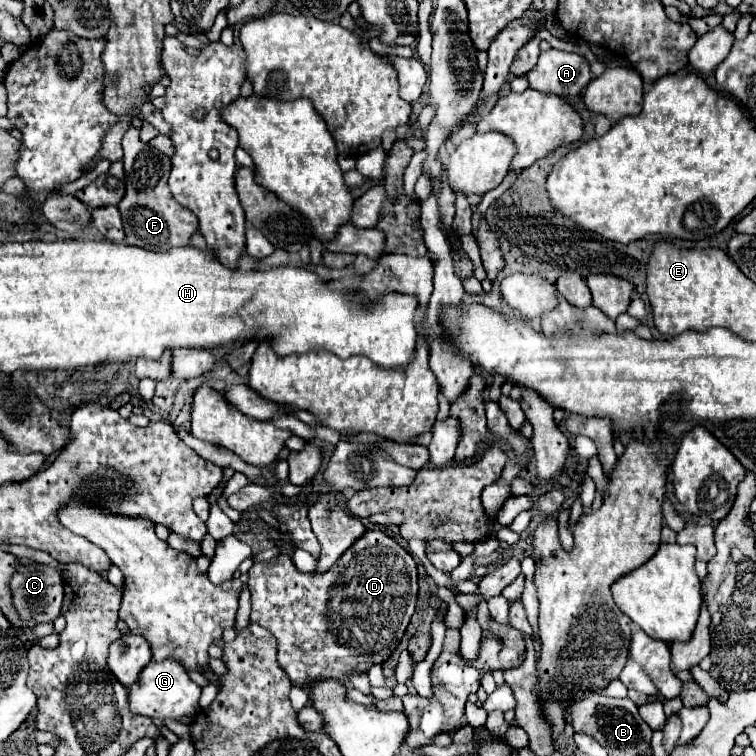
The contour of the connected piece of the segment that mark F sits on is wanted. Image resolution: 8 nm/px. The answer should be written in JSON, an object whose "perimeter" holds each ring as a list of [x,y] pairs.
{"perimeter":[[[153,151],[149,159],[123,159],[125,163],[125,195],[117,205],[123,217],[125,243],[151,251],[169,251],[171,247],[187,247],[193,233],[199,229],[195,213],[179,205],[169,191],[167,179],[171,173],[171,159]]]}

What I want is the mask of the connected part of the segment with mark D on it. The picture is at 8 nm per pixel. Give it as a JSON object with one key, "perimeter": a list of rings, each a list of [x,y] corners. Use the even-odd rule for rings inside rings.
{"perimeter":[[[369,529],[337,559],[333,569],[323,575],[299,573],[289,555],[279,555],[277,565],[273,567],[267,567],[265,563],[253,563],[249,569],[249,591],[253,605],[251,623],[261,625],[275,635],[279,665],[289,675],[293,685],[307,689],[313,681],[347,681],[351,673],[367,673],[371,665],[385,663],[399,645],[415,611],[419,577],[415,559],[409,551],[405,551],[381,529]]]}

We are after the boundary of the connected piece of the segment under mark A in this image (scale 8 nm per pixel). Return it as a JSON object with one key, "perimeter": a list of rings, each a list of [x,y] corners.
{"perimeter":[[[549,49],[541,53],[537,67],[525,75],[529,85],[541,93],[569,97],[581,93],[591,81],[589,61],[579,53]]]}

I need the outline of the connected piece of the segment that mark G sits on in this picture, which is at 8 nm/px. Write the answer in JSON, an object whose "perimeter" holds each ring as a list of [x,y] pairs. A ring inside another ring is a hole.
{"perimeter":[[[151,661],[141,671],[137,685],[129,689],[129,709],[137,715],[145,715],[151,719],[179,719],[183,715],[193,717],[199,711],[199,695],[201,687],[189,679],[187,671],[177,661]]]}

